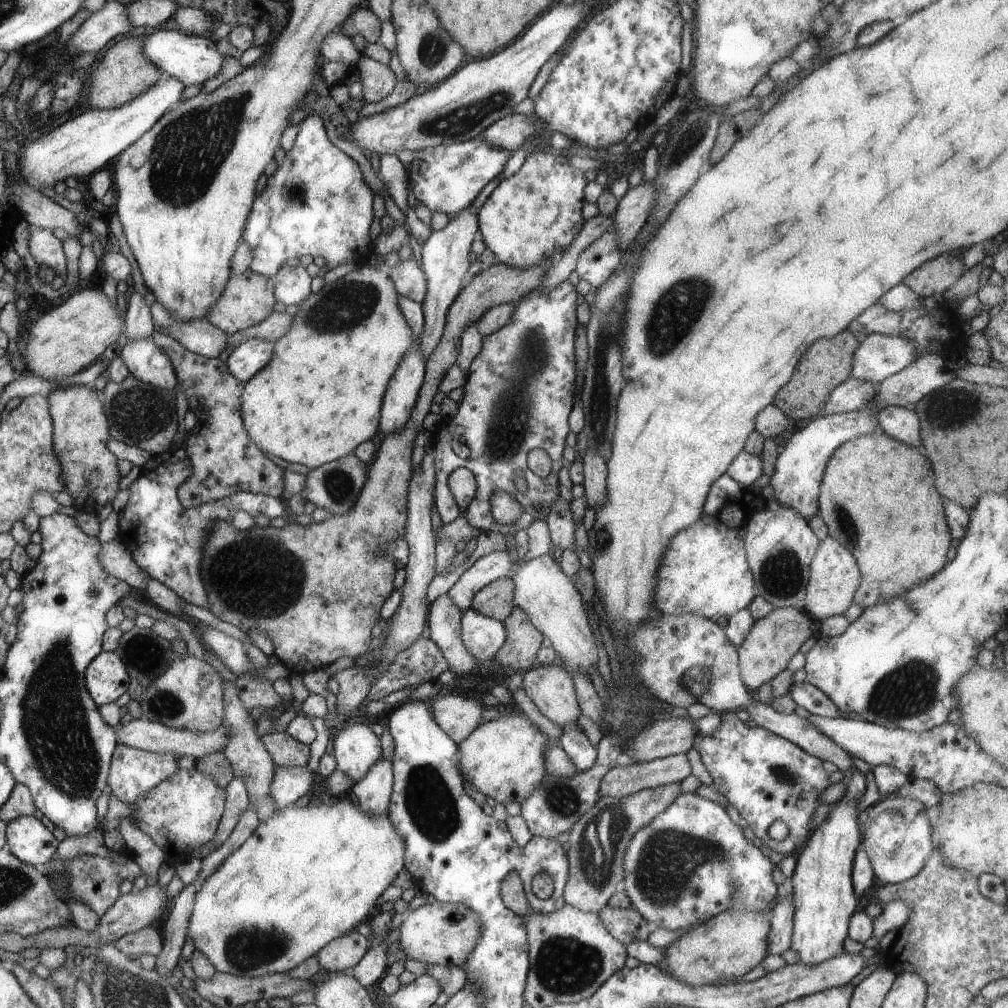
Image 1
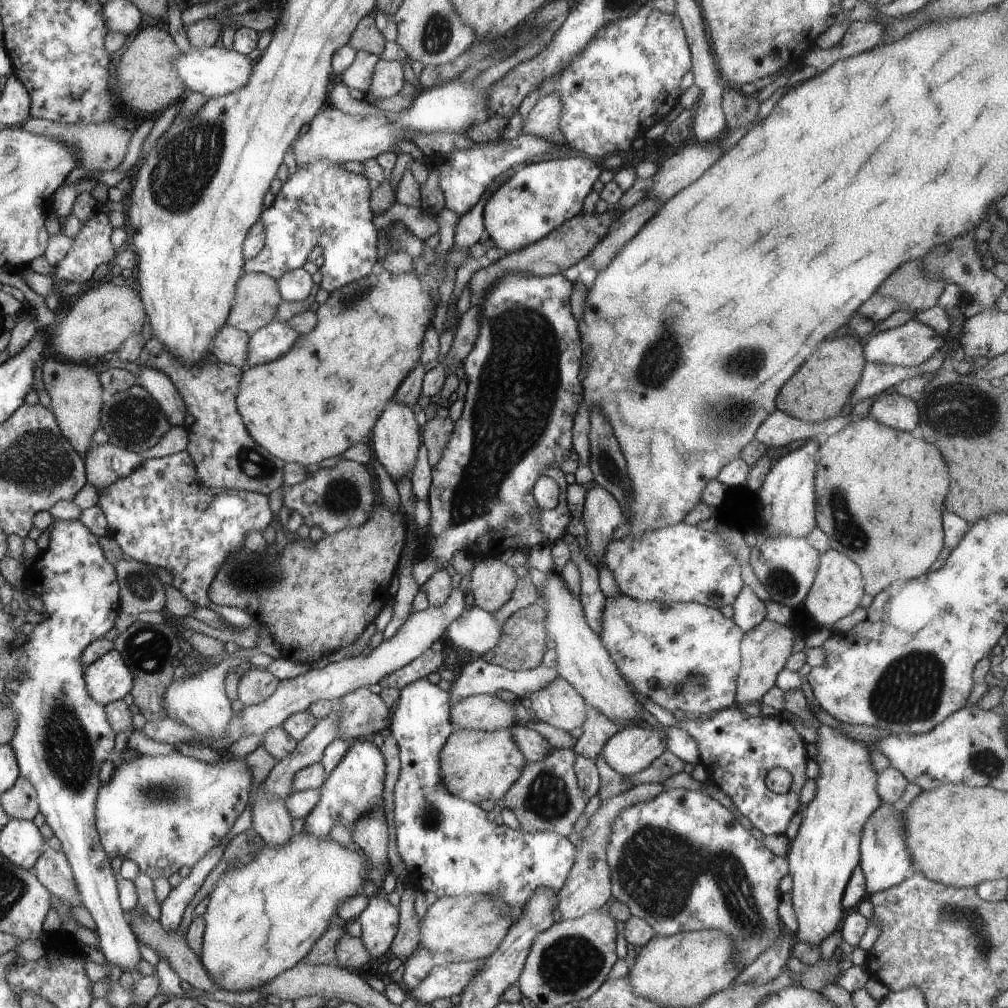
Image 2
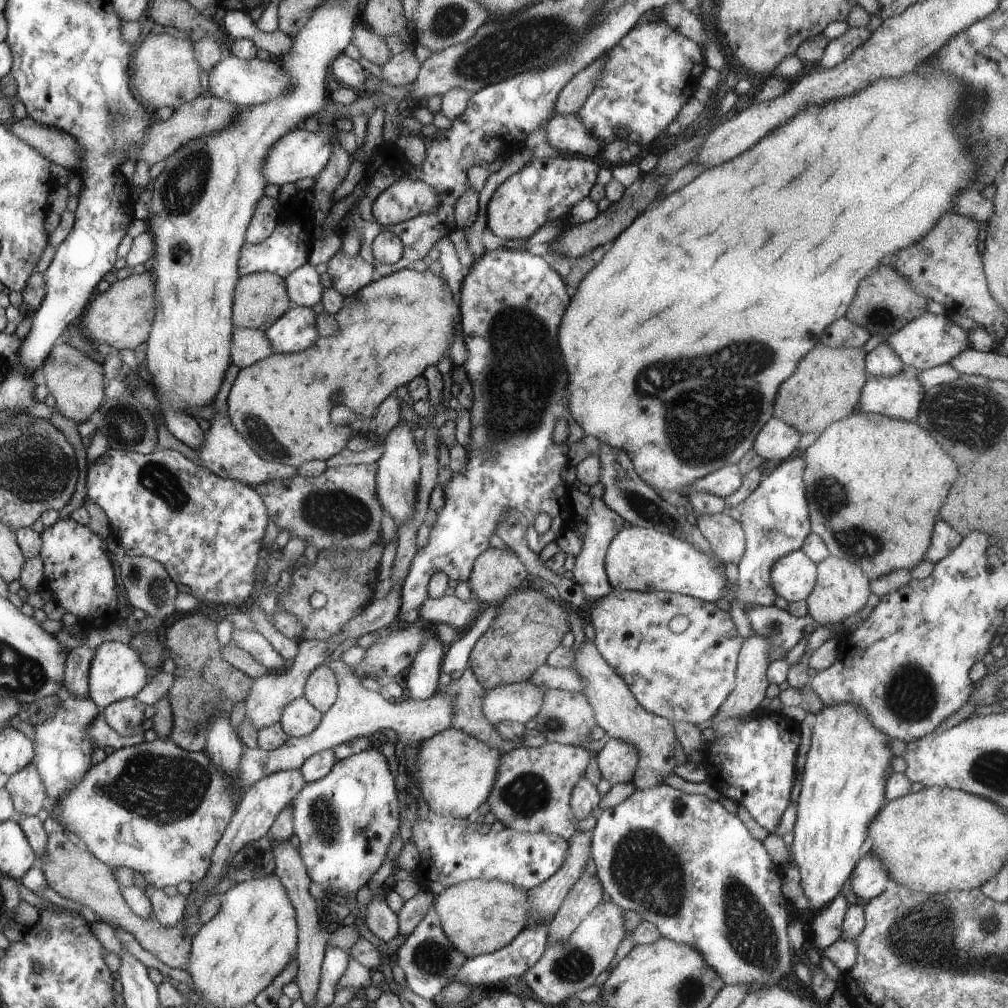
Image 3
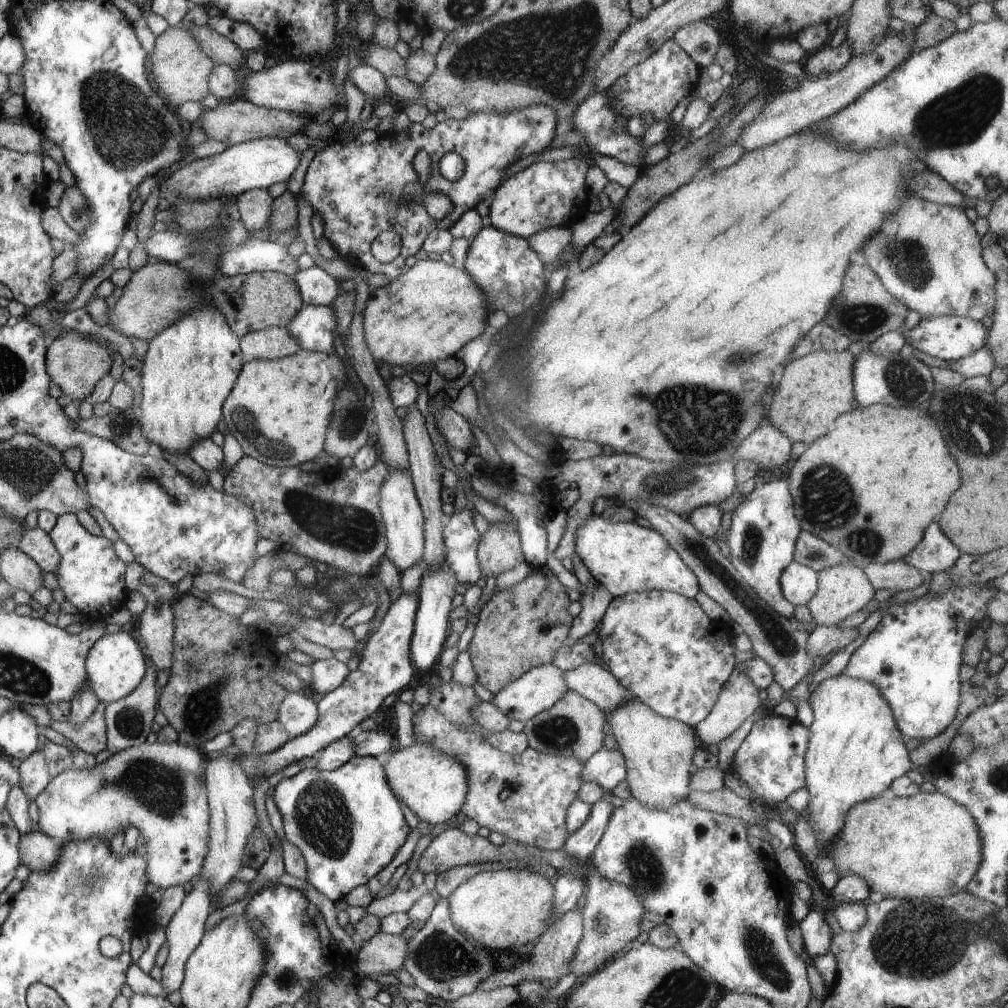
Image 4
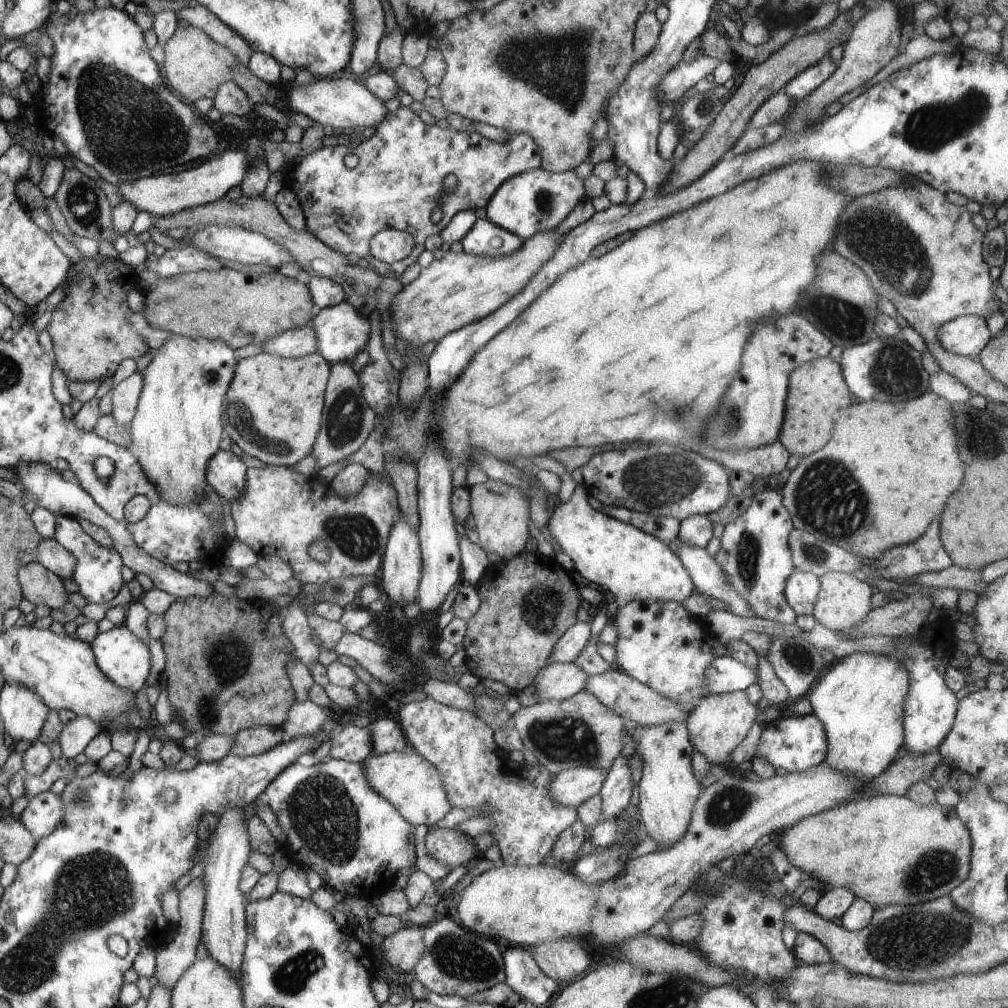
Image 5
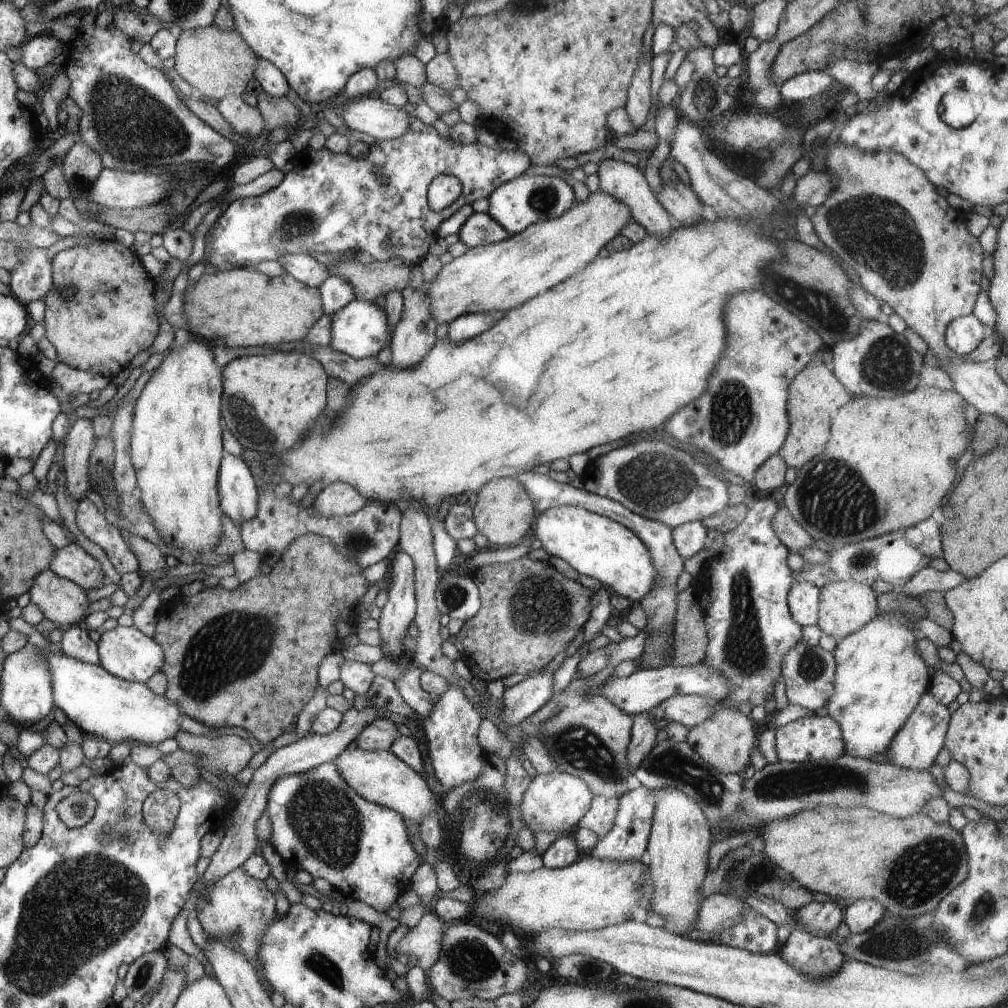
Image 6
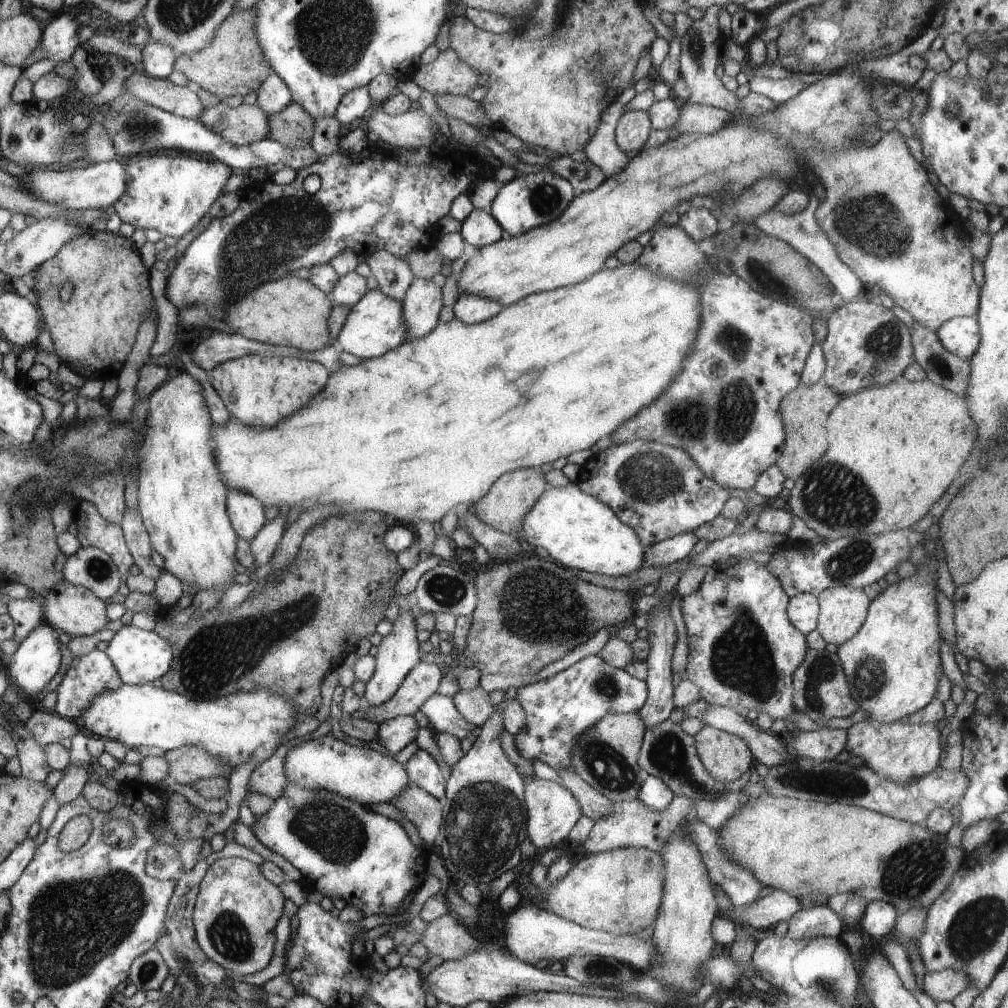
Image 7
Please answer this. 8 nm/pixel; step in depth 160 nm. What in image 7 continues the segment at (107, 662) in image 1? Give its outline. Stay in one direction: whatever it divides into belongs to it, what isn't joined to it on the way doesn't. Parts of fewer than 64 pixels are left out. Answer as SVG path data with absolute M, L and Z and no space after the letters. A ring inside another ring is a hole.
M131 624L118 630L108 641L109 646L105 652L116 665L122 682L127 685L152 683L156 678L164 678L173 668L173 647L156 631L141 629Z

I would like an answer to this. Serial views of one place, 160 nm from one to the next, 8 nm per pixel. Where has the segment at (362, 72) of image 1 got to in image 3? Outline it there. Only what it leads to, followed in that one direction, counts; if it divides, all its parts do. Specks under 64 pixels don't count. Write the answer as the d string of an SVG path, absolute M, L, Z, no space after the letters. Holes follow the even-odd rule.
M414 49L395 54L383 67L383 79L389 85L407 85L416 80L421 67Z

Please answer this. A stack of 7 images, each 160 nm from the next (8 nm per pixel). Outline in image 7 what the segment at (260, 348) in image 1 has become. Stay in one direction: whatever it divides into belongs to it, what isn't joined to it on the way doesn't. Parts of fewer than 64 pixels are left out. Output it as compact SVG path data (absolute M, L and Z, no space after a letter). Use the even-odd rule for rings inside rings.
M380 289L369 290L349 308L346 322L336 337L348 354L354 354L362 360L385 355L409 338L409 330L403 319L403 304L384 294Z

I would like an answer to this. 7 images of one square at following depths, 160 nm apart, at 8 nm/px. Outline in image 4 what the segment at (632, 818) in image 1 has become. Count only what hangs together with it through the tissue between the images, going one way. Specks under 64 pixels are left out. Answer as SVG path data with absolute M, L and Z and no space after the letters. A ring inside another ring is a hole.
M582 904L576 906L574 910L566 912L566 914L555 921L550 928L540 936L540 939L536 941L532 958L528 958L528 960L524 959L524 962L522 962L520 966L516 966L516 968L512 968L512 970L503 971L497 969L495 972L492 972L486 980L482 980L482 984L478 984L476 991L492 991L502 987L515 986L526 979L560 981L562 977L570 975L570 962L572 962L574 952L576 952L576 948L578 948L578 942L582 940L583 936L584 914L582 914L582 909Z

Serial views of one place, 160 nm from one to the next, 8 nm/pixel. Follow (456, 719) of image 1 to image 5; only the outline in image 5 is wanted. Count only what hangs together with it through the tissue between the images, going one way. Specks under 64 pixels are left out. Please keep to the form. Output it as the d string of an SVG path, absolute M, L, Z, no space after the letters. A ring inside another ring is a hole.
M554 663L540 669L532 680L535 695L542 701L570 698L584 691L590 675L576 663Z

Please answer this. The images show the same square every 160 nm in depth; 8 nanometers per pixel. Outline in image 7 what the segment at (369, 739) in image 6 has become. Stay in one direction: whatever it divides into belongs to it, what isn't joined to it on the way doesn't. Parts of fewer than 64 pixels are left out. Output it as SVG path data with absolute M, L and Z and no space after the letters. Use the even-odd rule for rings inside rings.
M398 715L379 724L378 742L396 754L412 740L418 740L420 728L414 715Z

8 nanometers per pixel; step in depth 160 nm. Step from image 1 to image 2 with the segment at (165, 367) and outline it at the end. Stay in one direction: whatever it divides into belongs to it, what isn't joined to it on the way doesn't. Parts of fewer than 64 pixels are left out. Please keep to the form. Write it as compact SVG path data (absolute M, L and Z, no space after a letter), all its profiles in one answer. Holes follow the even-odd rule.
M139 366L136 384L144 387L149 395L158 403L158 406L165 412L169 424L172 427L187 428L184 418L188 415L185 401L181 393L171 383L171 380L159 370Z

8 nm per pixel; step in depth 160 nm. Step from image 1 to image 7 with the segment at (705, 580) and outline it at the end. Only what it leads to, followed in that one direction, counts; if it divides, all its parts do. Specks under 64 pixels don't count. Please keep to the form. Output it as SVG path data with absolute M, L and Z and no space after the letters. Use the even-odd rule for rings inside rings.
M575 483L548 487L523 518L521 538L548 551L550 559L567 569L604 576L629 575L643 566L645 546L637 533L624 524L601 500L586 494Z

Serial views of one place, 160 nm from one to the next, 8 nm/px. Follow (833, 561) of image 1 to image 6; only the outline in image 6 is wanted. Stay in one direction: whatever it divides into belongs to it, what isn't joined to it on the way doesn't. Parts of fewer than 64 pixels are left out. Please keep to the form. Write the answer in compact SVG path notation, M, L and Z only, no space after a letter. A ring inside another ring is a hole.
M837 581L820 587L818 628L824 634L833 636L837 641L862 628L878 614L877 593L868 585L852 581Z

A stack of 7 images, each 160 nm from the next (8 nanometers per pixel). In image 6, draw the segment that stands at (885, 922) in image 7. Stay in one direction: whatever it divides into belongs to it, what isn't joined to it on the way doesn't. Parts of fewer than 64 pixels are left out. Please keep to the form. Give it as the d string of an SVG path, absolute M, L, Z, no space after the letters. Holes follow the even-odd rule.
M858 899L844 905L843 920L852 933L860 934L875 927L886 914L887 910L877 900Z

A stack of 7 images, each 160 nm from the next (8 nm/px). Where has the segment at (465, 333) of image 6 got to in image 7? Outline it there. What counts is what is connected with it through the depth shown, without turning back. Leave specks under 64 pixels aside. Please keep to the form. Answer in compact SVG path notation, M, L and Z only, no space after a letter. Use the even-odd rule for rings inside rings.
M477 294L460 295L453 307L455 318L466 324L478 324L496 316L505 306Z

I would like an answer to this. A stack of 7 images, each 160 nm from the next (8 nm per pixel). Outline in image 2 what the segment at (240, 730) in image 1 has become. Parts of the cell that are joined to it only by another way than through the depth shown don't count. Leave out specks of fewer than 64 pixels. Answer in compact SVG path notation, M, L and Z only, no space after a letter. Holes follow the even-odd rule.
M261 783L255 791L254 803L252 804L252 828L261 836L261 839L266 845L271 847L280 847L288 844L291 841L292 820L293 818L288 813L285 801L277 799L276 797L268 797L262 790Z

